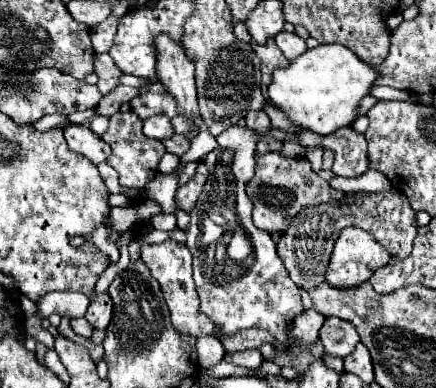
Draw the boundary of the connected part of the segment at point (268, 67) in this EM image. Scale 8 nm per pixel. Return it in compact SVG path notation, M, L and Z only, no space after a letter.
M267 40L267 44L259 46L253 44L255 54L261 58L261 74L263 74L263 94L267 96L267 86L271 84L271 74L275 68L287 68L289 60L283 56L283 52L277 48L275 40Z

